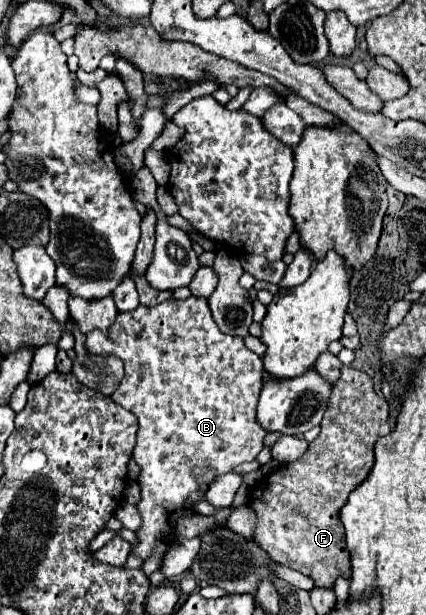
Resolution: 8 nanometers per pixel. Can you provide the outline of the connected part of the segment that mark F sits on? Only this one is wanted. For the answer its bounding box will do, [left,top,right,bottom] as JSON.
[246,366,392,588]

